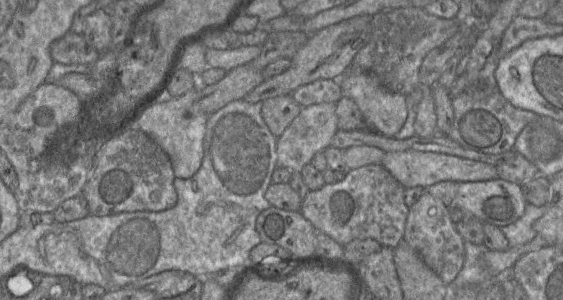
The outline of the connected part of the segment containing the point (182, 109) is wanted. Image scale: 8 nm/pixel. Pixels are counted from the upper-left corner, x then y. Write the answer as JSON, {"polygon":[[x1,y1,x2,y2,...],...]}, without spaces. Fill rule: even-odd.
{"polygon":[[201,84,179,98,165,98,147,108,137,120,138,130,150,136,168,155,174,175,179,179,193,177,204,157,204,138,208,117,199,110,197,93]]}

